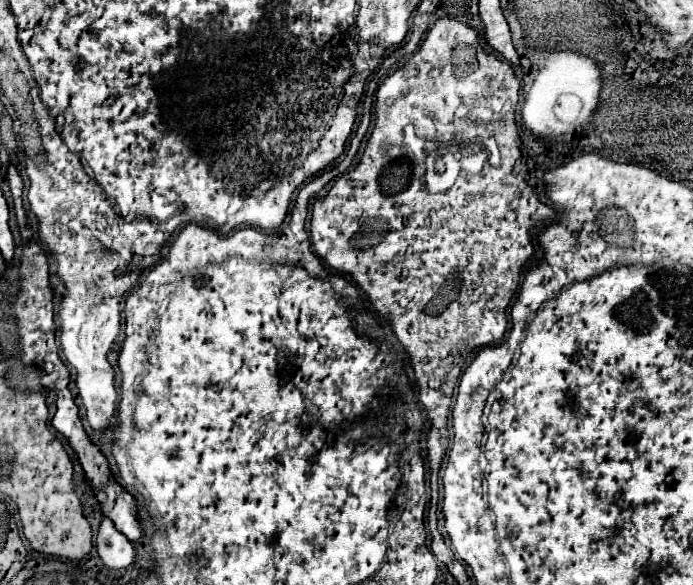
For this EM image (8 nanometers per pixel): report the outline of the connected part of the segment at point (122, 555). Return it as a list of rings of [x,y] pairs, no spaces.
[[[103,519],[99,533],[97,533],[97,541],[95,541],[97,553],[103,559],[103,563],[109,569],[123,569],[129,567],[135,559],[135,549],[133,543],[121,535],[121,531],[115,529],[111,519]]]

